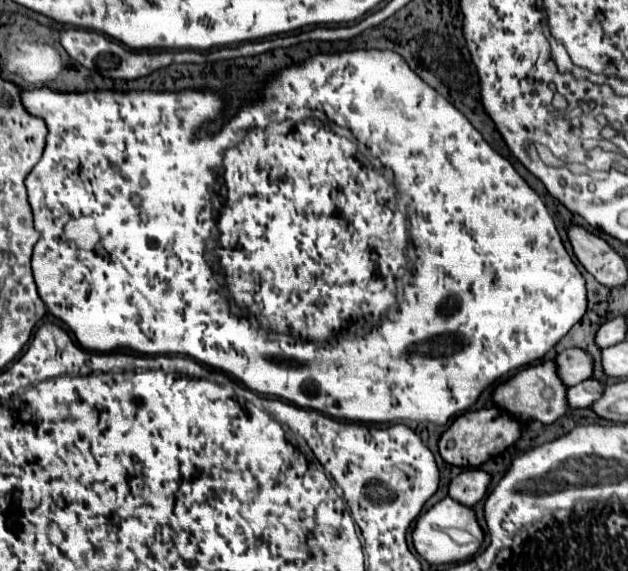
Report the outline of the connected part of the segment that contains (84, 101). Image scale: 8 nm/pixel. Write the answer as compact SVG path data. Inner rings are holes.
M354 50L354 52L342 52L342 54L318 54L318 56L312 56L310 60L302 62L302 64L298 64L298 66L290 66L290 68L282 70L274 82L268 82L268 86L262 88L262 96L266 96L266 100L260 100L260 102L254 102L254 104L242 108L220 132L208 134L206 138L196 138L196 134L204 128L204 124L214 122L214 120L224 112L224 100L222 100L222 96L216 94L216 92L182 90L182 92L126 92L126 94L122 94L122 92L110 92L110 90L104 92L104 90L100 90L100 92L82 92L82 94L60 94L60 92L54 92L54 90L50 90L50 88L34 88L34 90L24 90L24 92L20 94L20 100L22 100L22 106L26 108L26 112L32 114L32 116L42 118L42 120L46 122L46 126L48 126L48 136L46 136L44 154L42 154L40 162L32 168L32 172L28 174L28 178L26 178L28 204L30 204L32 212L34 212L34 226L36 226L36 230L40 232L40 240L38 240L38 244L34 246L34 254L32 254L32 274L34 274L34 282L36 282L36 286L38 286L38 294L40 294L40 298L44 300L48 312L54 314L58 320L62 320L62 322L72 330L72 334L76 336L78 344L80 344L84 350L92 350L92 352L132 350L132 352L138 352L138 354L180 354L180 356L188 356L188 358L192 358L192 360L196 360L196 362L200 362L200 364L204 364L204 366L210 366L210 368L216 368L216 370L220 370L220 372L232 374L234 378L238 378L238 380L240 380L246 388L250 388L252 392L268 394L268 396L278 396L278 398L282 398L282 400L286 400L286 402L290 402L290 404L294 404L294 406L318 410L318 412L328 414L328 416L338 418L338 420L366 422L366 424L380 424L380 422L394 422L394 420L416 420L416 422L424 422L424 420L426 420L426 422L444 426L444 424L448 424L448 420L452 420L454 416L466 412L466 410L478 400L478 396L482 394L482 390L486 390L488 386L492 386L492 384L494 384L498 378L502 378L504 374L508 374L508 372L512 372L512 370L518 370L518 366L528 366L530 362L542 358L562 336L568 334L568 330L570 330L576 322L580 322L580 318L582 318L584 312L586 312L586 286L584 286L586 282L584 282L580 270L576 268L576 264L572 262L572 258L568 256L568 252L564 250L564 244L562 244L562 240L560 240L560 236L558 236L558 230L556 230L556 226L554 226L554 220L550 218L550 214L548 214L544 202L540 200L540 196L520 178L520 174L514 170L514 166L512 166L508 160L504 160L498 152L494 152L494 150L490 148L490 144L480 136L480 132L478 132L476 128L472 128L472 124L464 118L462 112L458 112L444 96L440 96L438 92L434 92L434 88L430 88L424 80L420 80L420 78L410 70L410 66L404 62L402 56L398 56L398 54L390 52L390 50ZM330 124L334 124L336 130L332 130ZM344 128L348 128L358 142L366 144L372 152L376 152L376 158L370 160L370 164L366 164L366 158L360 156L360 150L366 154L366 148L362 148L362 144L354 144L354 140L350 140L350 136L344 132ZM220 166L222 166L222 172L220 172L220 182L218 182L218 180L214 180L214 170L218 170ZM378 166L382 166L382 168L388 172L388 176L392 174L392 184L396 186L396 196L404 196L404 198L408 200L410 242L412 246L414 246L414 254L416 254L416 264L414 264L412 276L410 276L410 278L406 280L406 284L404 284L404 300L402 300L402 304L400 304L398 308L394 308L394 310L390 310L390 306L396 302L395 276L400 276L400 274L406 272L404 267L398 269L398 262L404 262L404 252L406 252L406 244L408 244L408 228L406 228L406 214L400 210L400 206L396 206L396 200L398 200L398 198L394 196L394 186L386 182L386 180L388 180L386 172L374 170L374 168L378 168ZM132 194L138 194L138 196L142 198L142 204L140 204L138 208L130 204L130 196L132 196ZM92 212L100 212L102 246L100 246L100 248L94 248L94 250L82 250L82 248L78 248L76 244L72 244L70 240L66 240L66 236L64 236L64 226L68 224L68 220L70 220L72 216L80 216L80 214L92 216ZM212 242L218 242L218 250L216 250L216 254L220 254L220 256L218 256L218 258L220 258L218 266L220 266L220 276L222 276L224 288L226 288L226 290L222 290L222 286L220 286L220 282L218 282L218 292L214 292L214 280L216 280L216 278L212 276L212 270L210 270L212 260L208 258L208 256L210 256L210 244L212 244ZM236 304L242 306L242 310L238 310L238 314L234 314L234 306L236 306ZM246 314L252 316L252 318L258 322L258 326L254 326L254 324L248 320ZM274 334L288 338L288 342L282 342L282 344L280 344L278 340L272 338ZM330 338L334 338L336 344L332 344L332 346L322 344L324 348L320 348L320 342L330 340Z

